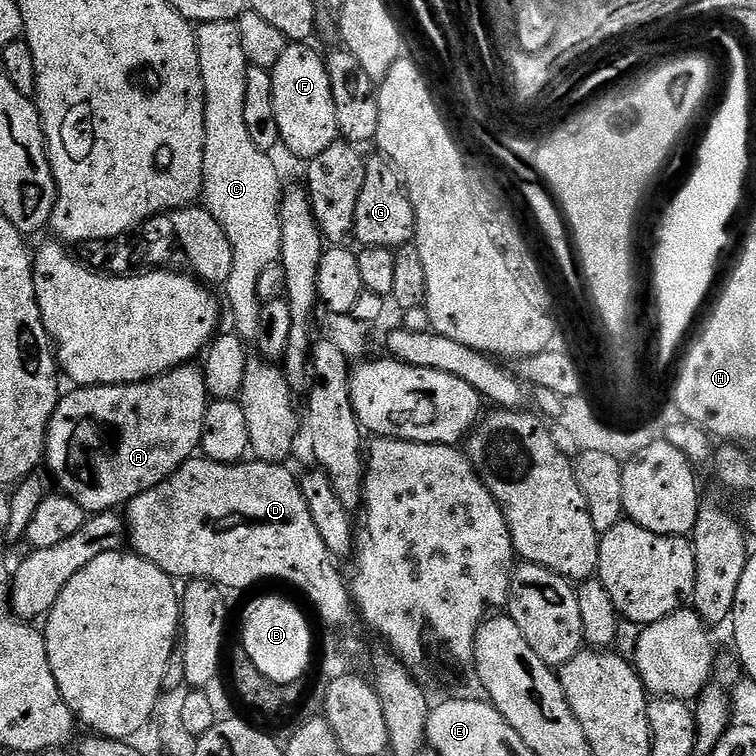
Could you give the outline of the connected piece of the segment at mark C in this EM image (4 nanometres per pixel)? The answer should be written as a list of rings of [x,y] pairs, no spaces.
[[[219,20],[209,24],[200,24],[196,28],[196,45],[204,83],[204,109],[206,110],[206,142],[204,143],[204,190],[203,207],[226,230],[230,238],[230,250],[234,250],[234,262],[230,266],[230,278],[222,286],[222,296],[226,308],[232,311],[232,320],[236,323],[235,335],[245,342],[255,341],[258,334],[259,312],[262,305],[260,279],[273,267],[279,265],[282,254],[282,218],[280,217],[280,197],[282,183],[280,172],[269,153],[258,150],[246,131],[246,74],[250,67],[246,54],[242,51],[242,37],[238,26],[230,20]]]

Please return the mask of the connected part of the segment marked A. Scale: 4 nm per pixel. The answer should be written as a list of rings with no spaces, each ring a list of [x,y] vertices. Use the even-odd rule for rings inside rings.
[[[191,362],[137,384],[101,384],[99,388],[76,386],[71,390],[69,396],[68,393],[61,395],[48,423],[43,463],[46,468],[48,464],[47,475],[56,479],[60,487],[57,489],[78,502],[85,513],[111,512],[127,505],[138,494],[167,480],[174,470],[197,455],[210,403],[203,367]]]

